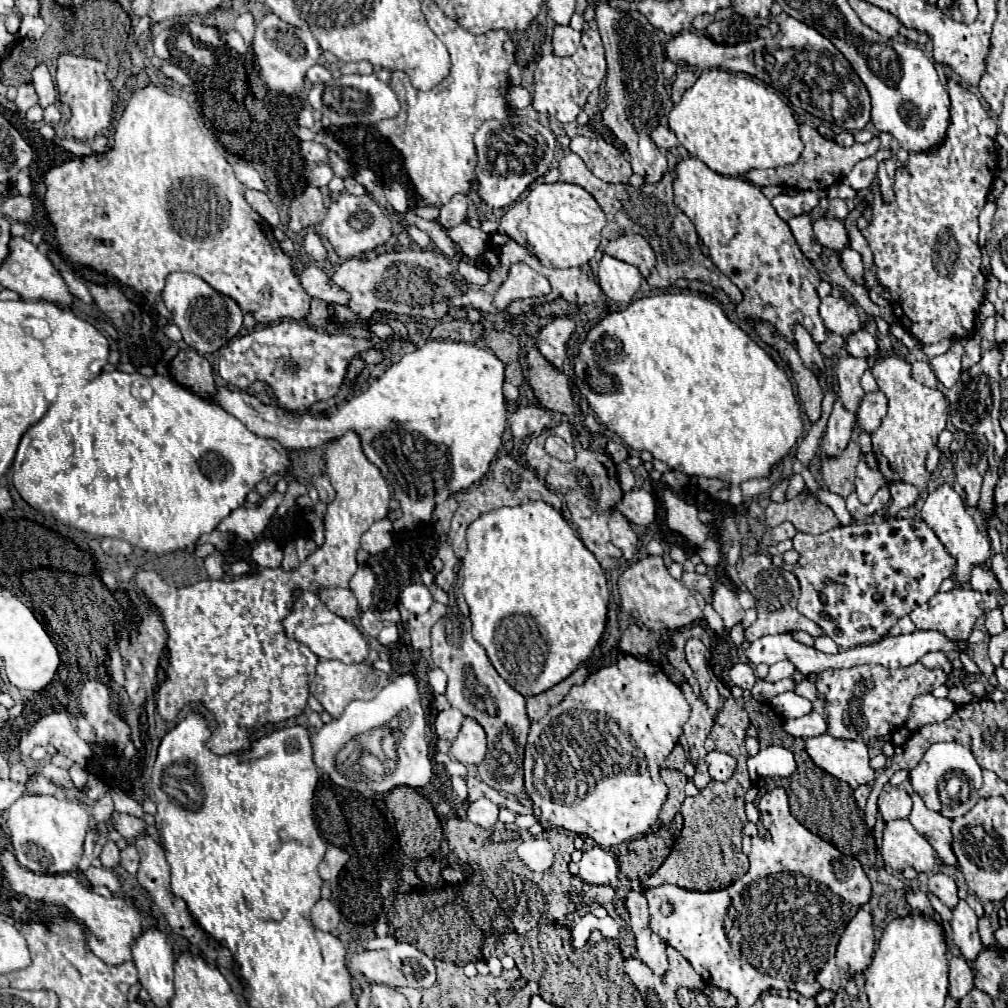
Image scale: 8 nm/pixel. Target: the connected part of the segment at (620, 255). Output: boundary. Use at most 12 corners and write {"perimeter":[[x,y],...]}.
{"perimeter":[[639,234],[611,240],[605,254],[637,266],[645,278],[655,252]]}

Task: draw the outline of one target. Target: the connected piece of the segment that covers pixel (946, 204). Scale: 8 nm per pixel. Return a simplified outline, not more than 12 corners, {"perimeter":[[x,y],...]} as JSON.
{"perimeter":[[947,82],[951,124],[863,230],[897,320],[967,338],[997,124]]}

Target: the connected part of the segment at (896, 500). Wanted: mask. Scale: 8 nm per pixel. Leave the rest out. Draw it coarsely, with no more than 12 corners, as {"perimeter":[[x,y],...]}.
{"perimeter":[[891,482],[893,504],[883,518],[893,518],[901,508],[915,504],[917,488],[905,482]]}

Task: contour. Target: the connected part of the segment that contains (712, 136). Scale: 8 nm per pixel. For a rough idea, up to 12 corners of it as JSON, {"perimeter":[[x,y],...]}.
{"perimeter":[[703,70],[669,112],[713,172],[789,166],[793,110],[747,74]]}

